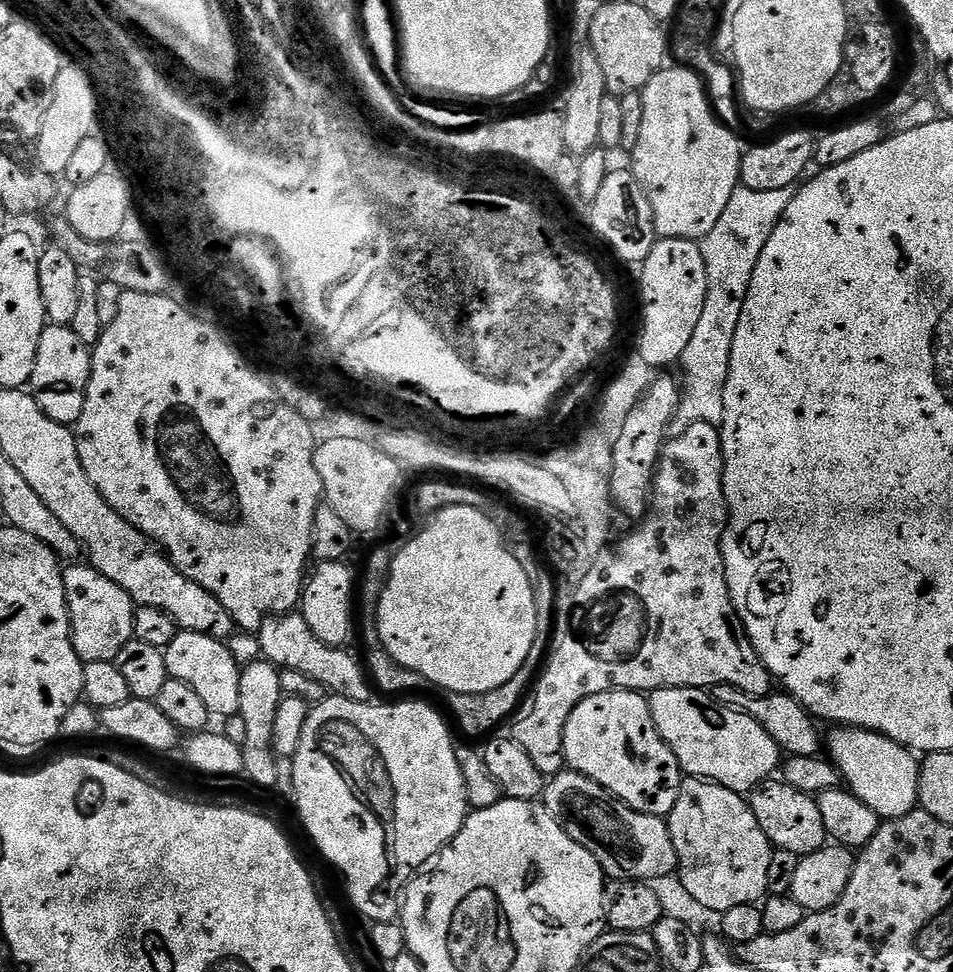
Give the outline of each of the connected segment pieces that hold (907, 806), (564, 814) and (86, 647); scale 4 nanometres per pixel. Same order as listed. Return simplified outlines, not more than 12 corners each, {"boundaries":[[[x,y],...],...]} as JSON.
{"boundaries":[[[836,726],[826,756],[884,820],[917,811],[921,761],[865,728]],[[565,770],[542,803],[609,881],[677,871],[667,819]],[[87,562],[63,574],[74,650],[115,661],[137,605]]]}

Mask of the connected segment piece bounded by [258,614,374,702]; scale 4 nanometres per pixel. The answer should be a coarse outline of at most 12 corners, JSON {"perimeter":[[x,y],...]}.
{"perimeter":[[303,614],[267,616],[260,655],[322,682],[369,702],[361,661],[322,642]]}

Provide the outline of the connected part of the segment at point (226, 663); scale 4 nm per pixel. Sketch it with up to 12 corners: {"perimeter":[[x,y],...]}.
{"perimeter":[[180,630],[163,649],[169,677],[209,714],[240,714],[242,666],[223,639]]}

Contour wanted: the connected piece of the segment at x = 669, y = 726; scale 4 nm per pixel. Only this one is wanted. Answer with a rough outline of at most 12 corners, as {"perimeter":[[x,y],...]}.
{"perimeter":[[703,688],[647,697],[681,773],[751,794],[780,747]]}

